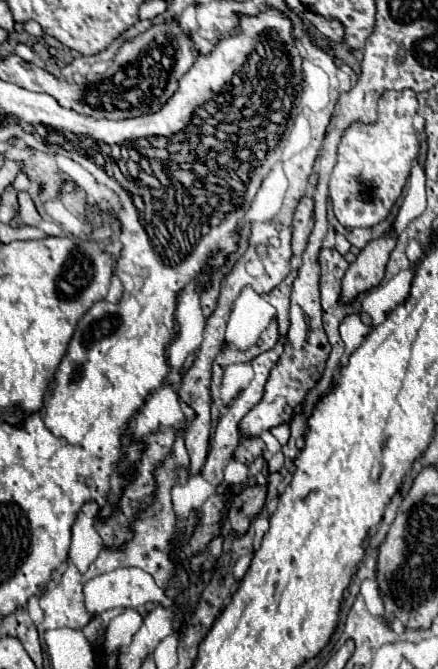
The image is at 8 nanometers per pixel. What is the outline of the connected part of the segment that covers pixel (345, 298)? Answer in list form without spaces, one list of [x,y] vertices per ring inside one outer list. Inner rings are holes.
[[[387,232],[385,236],[369,242],[361,250],[361,254],[349,266],[341,282],[341,294],[339,294],[341,304],[353,304],[361,294],[381,284],[393,244],[395,244],[395,238],[391,238]]]

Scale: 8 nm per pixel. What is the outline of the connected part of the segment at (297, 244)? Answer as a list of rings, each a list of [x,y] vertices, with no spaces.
[[[307,196],[299,202],[293,216],[293,254],[305,250],[305,242],[313,230],[313,198]]]

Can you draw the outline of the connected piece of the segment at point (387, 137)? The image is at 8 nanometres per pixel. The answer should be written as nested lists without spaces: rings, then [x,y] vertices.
[[[413,90],[385,92],[379,98],[379,120],[373,126],[353,124],[339,142],[339,156],[329,180],[329,198],[337,220],[345,228],[371,228],[391,214],[403,186],[411,174],[413,162],[419,158],[419,138],[413,128],[413,116],[417,112],[417,94]]]

